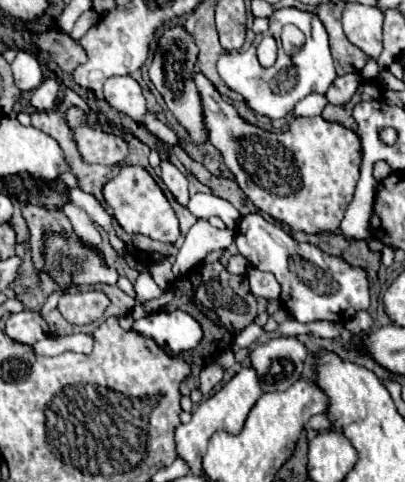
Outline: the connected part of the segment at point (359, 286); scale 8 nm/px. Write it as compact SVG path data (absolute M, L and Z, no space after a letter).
M260 213L242 217L236 229L236 245L238 245L238 251L254 267L276 275L276 279L282 285L280 303L300 323L320 321L320 319L332 319L342 323L344 313L348 321L358 311L368 309L370 305L368 279L362 269L350 267L344 259L332 257L310 243L294 241L286 231L282 231L276 223L270 223L268 219L264 219Z

